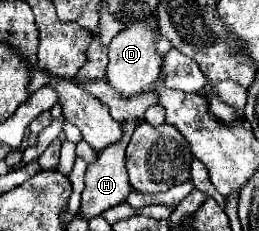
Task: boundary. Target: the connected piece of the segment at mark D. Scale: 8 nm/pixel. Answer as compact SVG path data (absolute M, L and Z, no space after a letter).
M138 22L116 34L116 38L110 42L110 64L106 72L106 84L118 90L122 96L140 96L152 90L152 86L158 82L162 58L158 56L154 48L154 24L152 22Z

